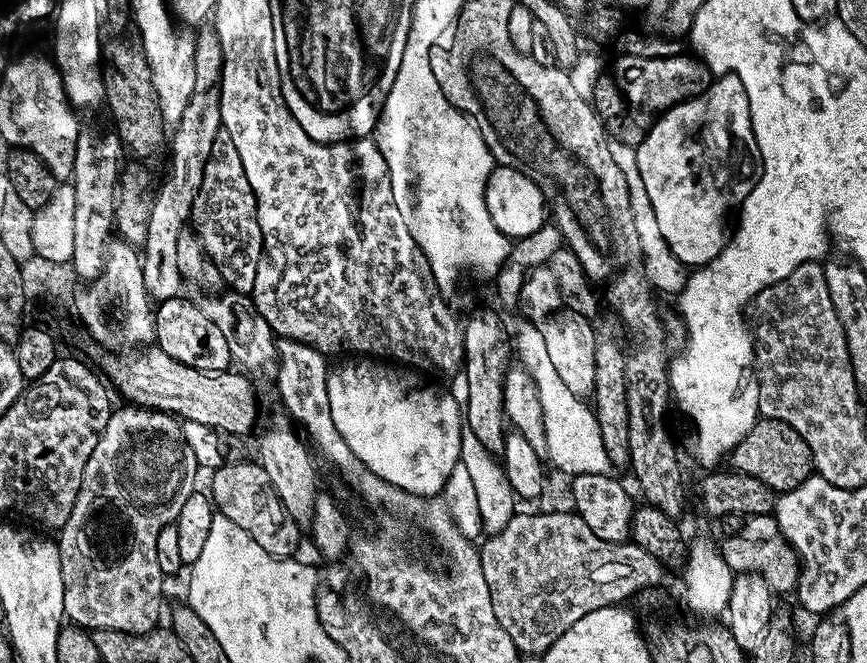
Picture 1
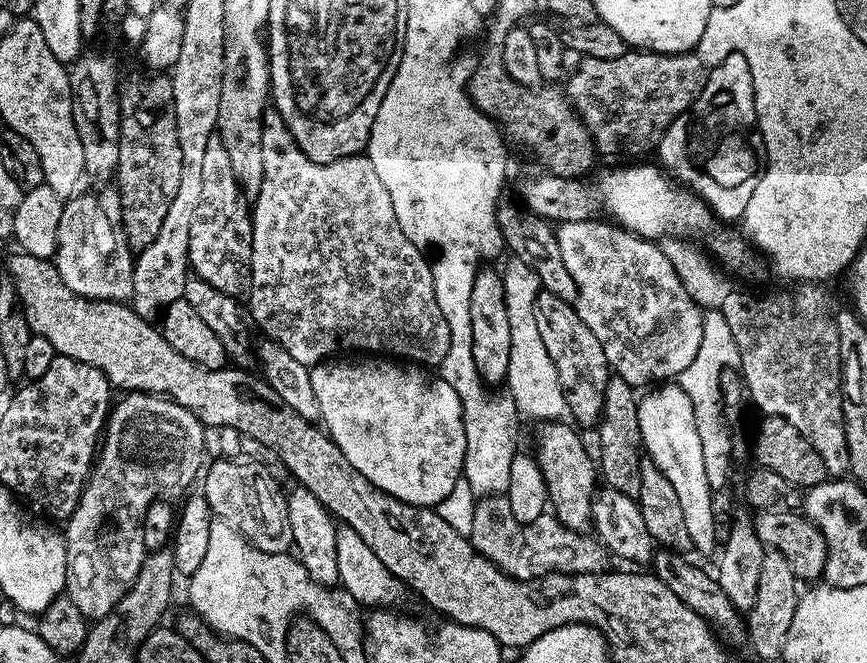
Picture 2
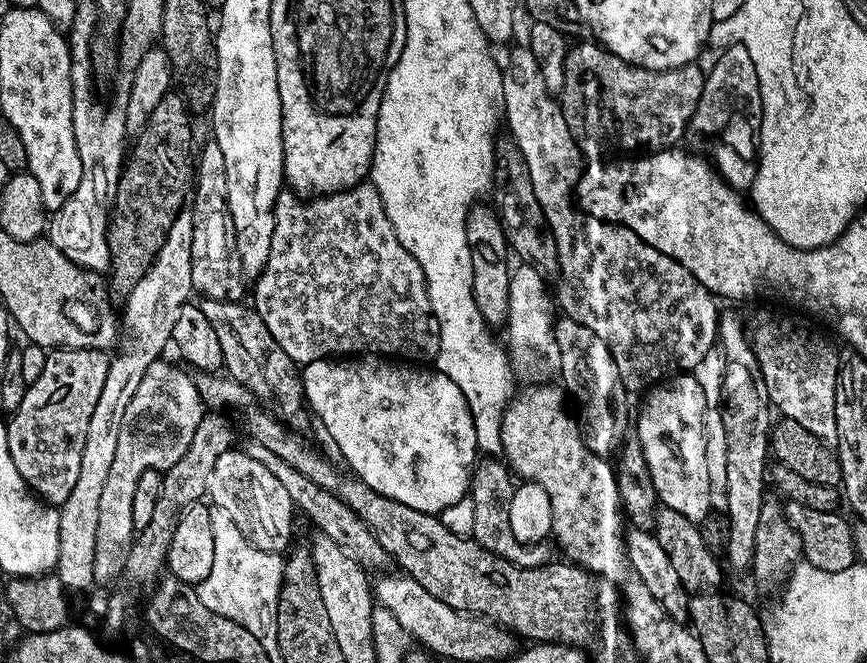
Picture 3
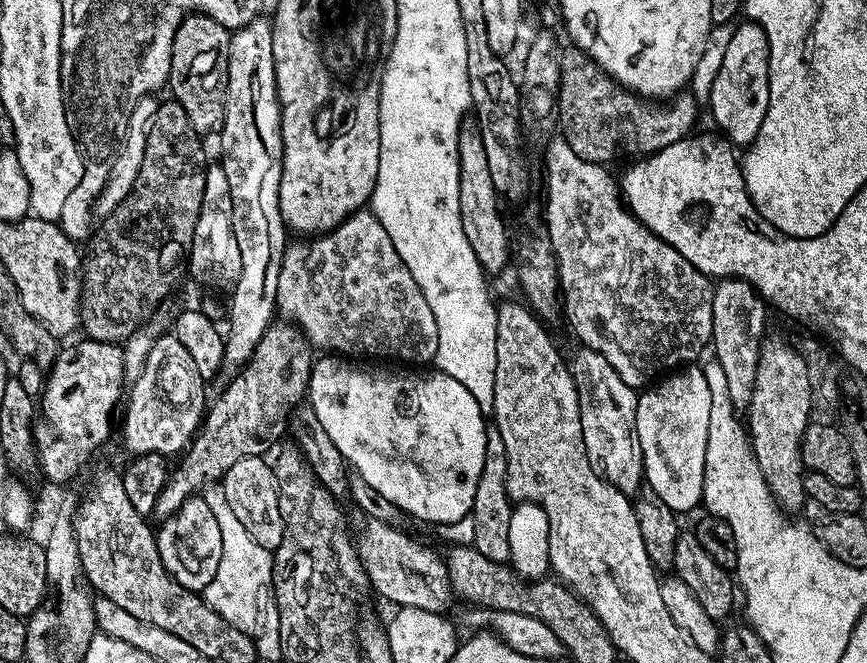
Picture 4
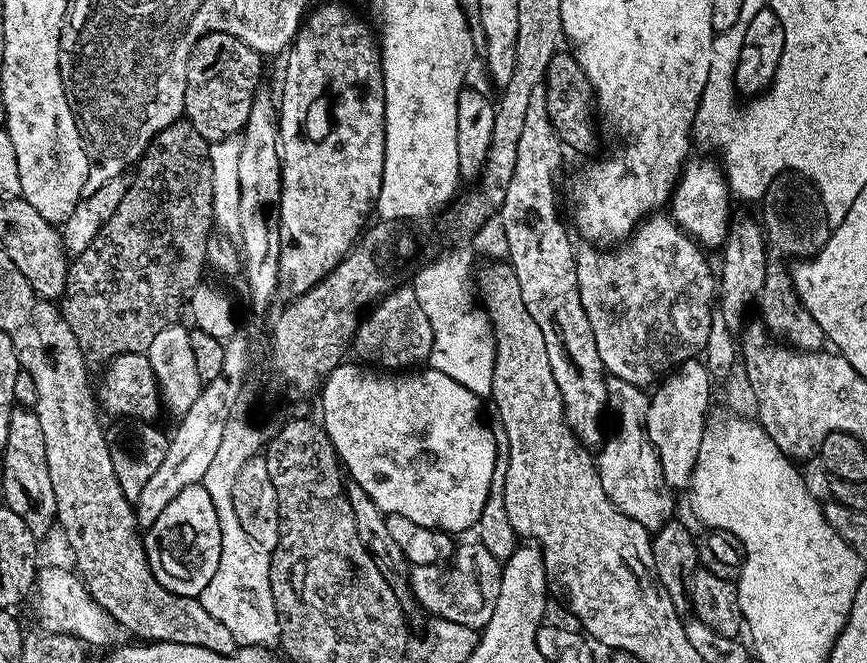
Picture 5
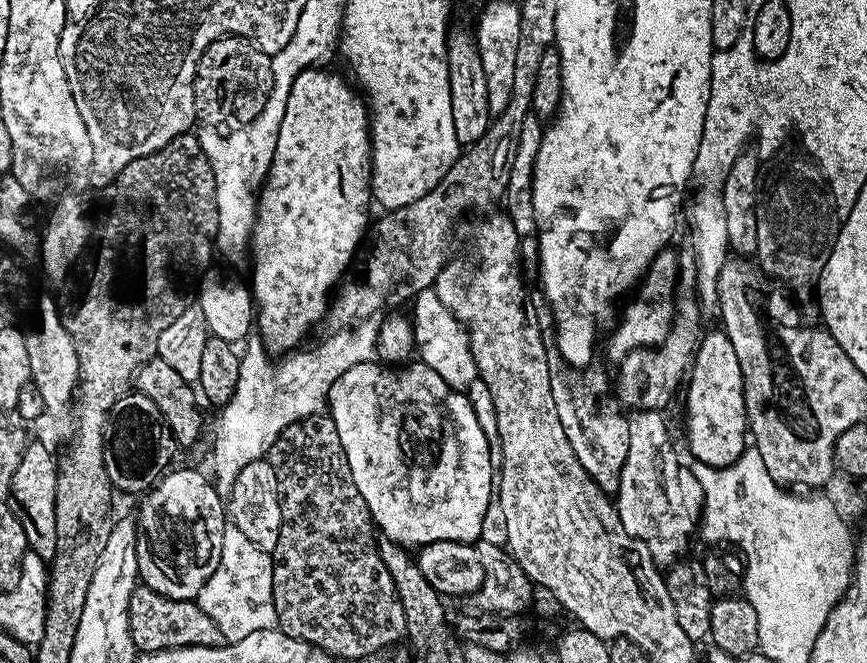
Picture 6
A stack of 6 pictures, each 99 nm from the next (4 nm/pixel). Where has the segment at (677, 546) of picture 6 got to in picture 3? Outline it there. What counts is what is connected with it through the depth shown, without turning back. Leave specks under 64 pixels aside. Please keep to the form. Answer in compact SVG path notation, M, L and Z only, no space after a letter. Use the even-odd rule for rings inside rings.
M561 315L555 321L554 331L560 355L558 376L559 379L564 379L562 387L574 405L588 451L595 456L611 457L623 445L630 432L630 396L618 374L618 366L614 366L614 358L606 342L602 342L602 338L594 334L594 330L586 330L582 322L574 322L568 316Z

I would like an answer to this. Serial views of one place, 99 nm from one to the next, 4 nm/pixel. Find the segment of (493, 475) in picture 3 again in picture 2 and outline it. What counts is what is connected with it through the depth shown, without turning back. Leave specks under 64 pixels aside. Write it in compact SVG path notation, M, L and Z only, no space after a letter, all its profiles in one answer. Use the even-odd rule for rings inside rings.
M507 495L484 496L476 500L473 530L470 535L472 547L481 552L494 566L502 569L506 575L529 582L549 576L552 572L601 573L609 567L610 553L595 535L561 527L560 548L552 548L556 544L557 525L547 524L546 521L547 519L541 518L524 524L512 516Z

